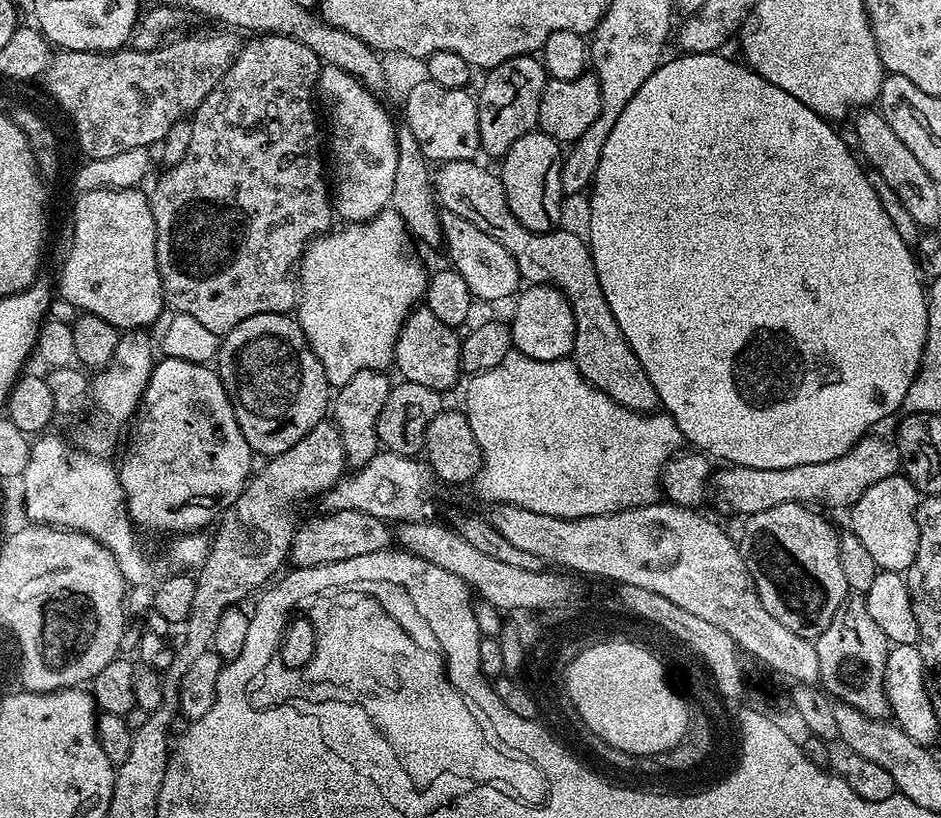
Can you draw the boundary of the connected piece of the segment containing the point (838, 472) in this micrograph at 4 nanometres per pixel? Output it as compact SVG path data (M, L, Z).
M887 416L878 421L846 454L830 462L814 462L806 466L794 466L782 470L758 470L754 466L720 466L710 480L710 488L716 492L716 500L724 508L747 518L756 512L770 510L779 504L802 503L812 506L825 504L828 508L851 509L852 505L882 478L890 478L901 471L900 451L896 441L898 420Z

